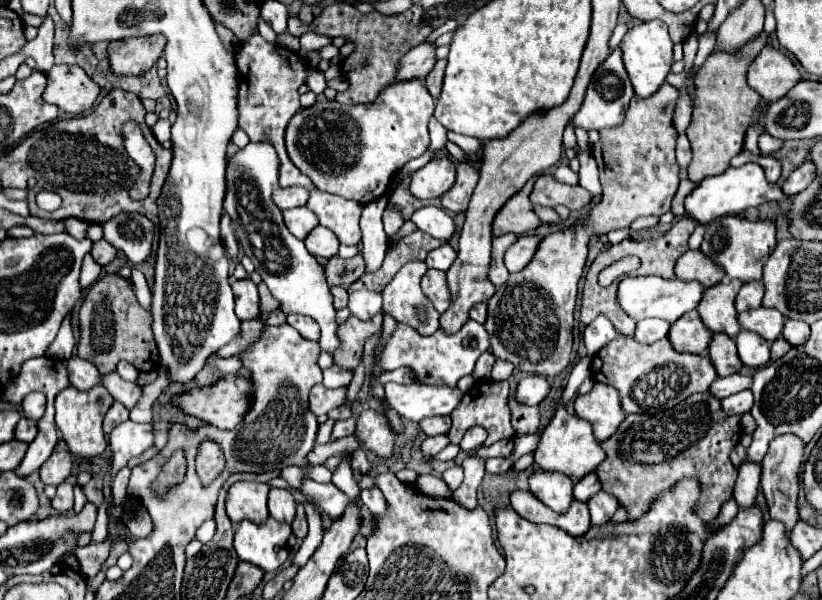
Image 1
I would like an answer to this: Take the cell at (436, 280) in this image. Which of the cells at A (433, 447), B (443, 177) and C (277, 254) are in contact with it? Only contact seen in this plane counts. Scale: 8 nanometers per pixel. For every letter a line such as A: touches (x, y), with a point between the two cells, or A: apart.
A: apart
B: apart
C: apart

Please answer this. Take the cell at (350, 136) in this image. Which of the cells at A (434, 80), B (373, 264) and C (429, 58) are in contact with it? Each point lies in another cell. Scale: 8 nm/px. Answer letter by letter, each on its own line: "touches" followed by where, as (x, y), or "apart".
A: touches (428, 90)
B: touches (376, 198)
C: touches (411, 78)

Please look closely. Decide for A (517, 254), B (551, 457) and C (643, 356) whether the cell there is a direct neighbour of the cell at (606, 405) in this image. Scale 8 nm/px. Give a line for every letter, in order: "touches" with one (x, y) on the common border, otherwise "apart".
A: apart
B: touches (590, 425)
C: touches (616, 391)

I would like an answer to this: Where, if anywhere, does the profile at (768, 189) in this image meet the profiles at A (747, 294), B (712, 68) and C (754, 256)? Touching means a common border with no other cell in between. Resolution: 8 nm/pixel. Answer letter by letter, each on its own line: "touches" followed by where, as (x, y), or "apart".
A: apart
B: touches (713, 174)
C: touches (721, 217)

